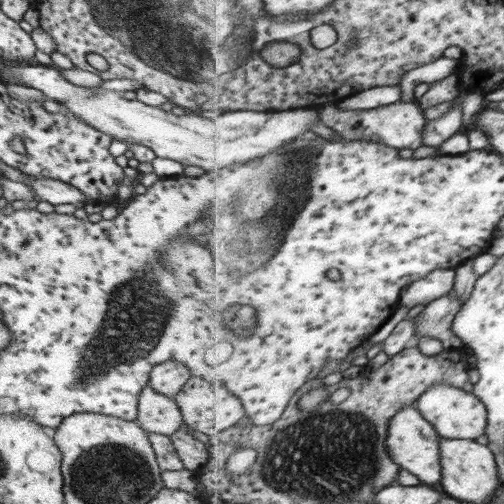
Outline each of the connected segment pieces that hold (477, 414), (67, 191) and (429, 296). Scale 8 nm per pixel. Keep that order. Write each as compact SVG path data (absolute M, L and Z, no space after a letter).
M442 383L431 386L418 402L422 414L439 430L446 438L476 439L487 434L489 425L489 410L486 403L472 391Z
M25 174L30 181L25 185L31 188L41 200L46 200L56 206L56 204L74 204L82 206L85 203L85 194L80 192L75 186L68 183L54 180L52 178L42 178Z
M438 269L403 290L402 305L410 308L429 305L454 292L458 281L457 269Z

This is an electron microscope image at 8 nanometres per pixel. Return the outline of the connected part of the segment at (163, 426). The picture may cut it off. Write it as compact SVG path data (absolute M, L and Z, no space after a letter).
M149 384L139 394L137 419L140 426L149 434L170 436L180 429L183 416L173 397L160 394Z

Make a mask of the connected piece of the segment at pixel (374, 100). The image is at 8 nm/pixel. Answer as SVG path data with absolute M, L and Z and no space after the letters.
M401 85L379 86L340 101L339 107L350 111L372 110L400 102L403 100L403 96Z

